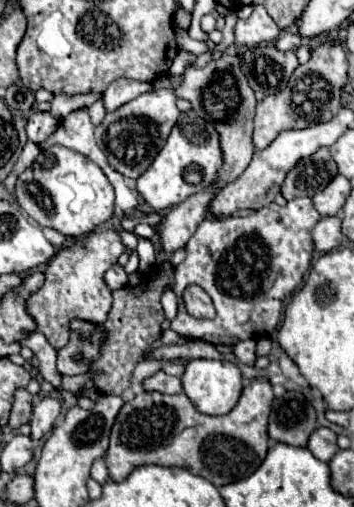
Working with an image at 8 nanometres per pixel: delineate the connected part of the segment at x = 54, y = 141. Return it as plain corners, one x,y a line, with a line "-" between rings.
83,107
83,109
67,115
65,119
61,119
57,131
49,139
45,139
41,143
41,147
47,149
51,145
63,145
67,149
73,149
73,151
89,157
99,167
107,167
109,165
107,163
107,157
97,147
95,137
93,137
93,131
95,131
95,127
91,125
87,107

